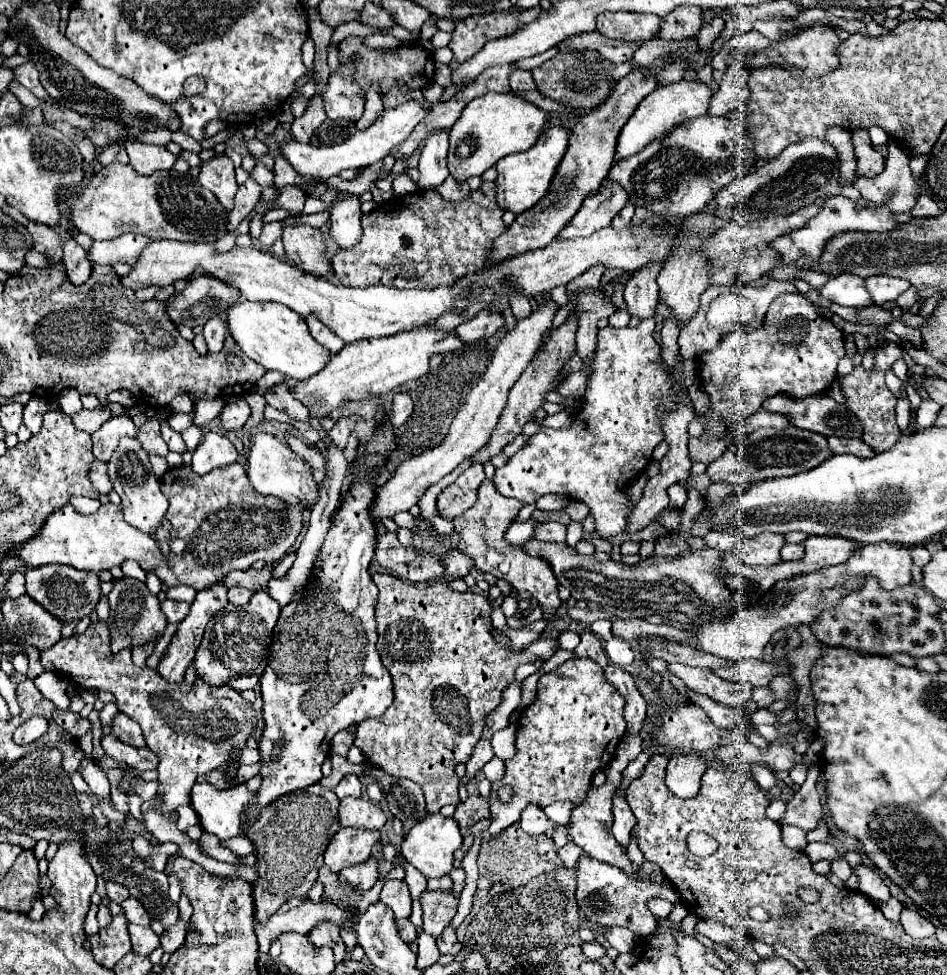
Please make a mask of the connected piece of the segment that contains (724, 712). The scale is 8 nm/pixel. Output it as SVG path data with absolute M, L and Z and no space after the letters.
M695 691L689 693L689 701L703 707L703 711L707 711L707 715L711 715L711 721L715 721L715 725L719 725L723 729L733 729L737 725L739 713L743 711L743 707L738 709L727 707L727 705L721 705L721 703L713 701L711 697L695 693Z

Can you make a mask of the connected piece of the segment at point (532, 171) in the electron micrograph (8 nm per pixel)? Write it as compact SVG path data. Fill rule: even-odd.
M549 127L543 131L535 147L523 151L523 153L513 153L497 161L497 205L503 211L512 211L520 215L523 211L531 209L541 197L543 191L547 191L551 183L551 175L555 173L555 167L559 165L559 159L563 157L563 151L567 149L567 131L563 127Z

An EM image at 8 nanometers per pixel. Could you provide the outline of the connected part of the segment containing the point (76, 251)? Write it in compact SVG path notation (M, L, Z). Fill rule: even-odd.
M73 239L65 241L65 245L63 245L63 265L65 265L65 273L73 285L83 285L91 275L91 263L85 253L87 251L83 247L79 247Z

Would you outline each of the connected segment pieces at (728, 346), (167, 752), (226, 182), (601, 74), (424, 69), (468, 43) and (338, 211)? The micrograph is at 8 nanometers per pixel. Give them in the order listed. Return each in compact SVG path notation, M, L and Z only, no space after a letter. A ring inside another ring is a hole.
M779 295L757 331L731 331L719 345L703 353L703 387L709 395L709 409L704 416L710 426L706 433L719 439L729 427L743 423L767 397L785 393L793 399L817 395L837 377L837 361L845 355L843 333L823 317L803 295Z
M97 621L83 635L59 639L51 649L41 651L41 665L45 671L69 677L77 687L111 691L117 697L119 711L141 725L147 747L159 755L157 797L161 797L161 801L153 805L153 811L161 813L161 807L171 811L187 805L197 775L227 763L227 751L231 751L231 747L245 749L247 735L255 733L255 711L231 687L211 689L201 679L191 687L185 683L171 687L157 671L135 667L129 649L113 655L109 645L109 627Z
M227 155L213 157L201 165L199 181L203 187L215 193L215 197L223 203L227 211L233 207L233 197L237 193L237 181L235 181L235 169L233 161Z
M577 51L571 55L555 55L541 67L533 69L533 79L537 83L537 91L541 91L545 97L551 97L555 101L561 101L569 107L583 107L587 111L595 109L603 99L607 99L611 91L611 81L607 79L607 73L611 71L611 61L603 59L595 51Z
M345 37L339 43L339 61L347 63L355 55L357 55L357 59L355 59L353 81L361 87L363 95L369 91L371 85L377 85L379 95L385 95L393 87L403 87L407 91L417 91L417 89L421 91L423 87L433 83L433 75L435 75L433 55L429 51L421 49L421 45L401 45L401 47L393 49L391 53L385 53L383 49L367 47L361 37Z
M495 13L495 15L471 15L467 19L455 21L455 31L451 39L453 63L449 69L455 69L459 63L471 59L477 51L483 49L487 41L501 39L519 29L519 13Z
M351 195L345 201L333 203L331 209L331 231L329 237L337 243L339 249L351 249L361 239L361 203L357 195Z

